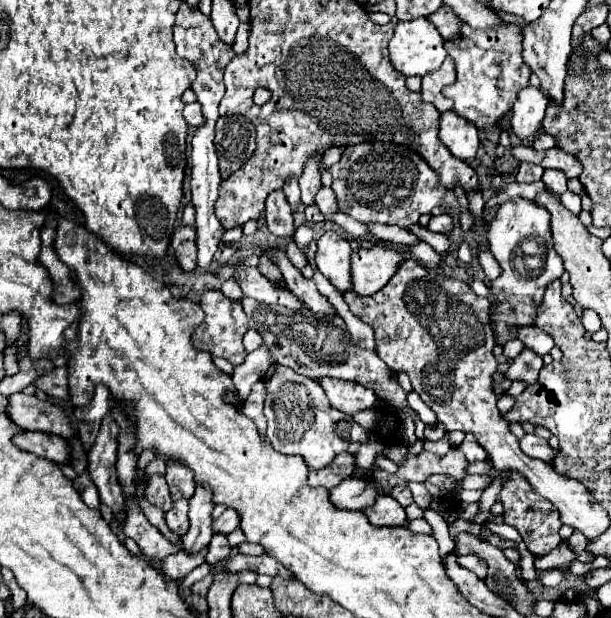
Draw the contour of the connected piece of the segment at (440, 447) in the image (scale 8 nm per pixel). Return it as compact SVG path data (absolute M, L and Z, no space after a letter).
M445 432L445 436L443 436L441 442L425 442L425 450L433 452L433 454L437 454L437 456L447 454L449 448L451 448L451 444L449 444L449 434L447 434L447 432Z

